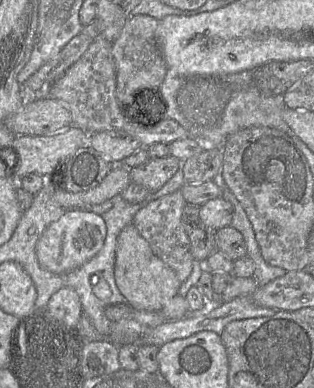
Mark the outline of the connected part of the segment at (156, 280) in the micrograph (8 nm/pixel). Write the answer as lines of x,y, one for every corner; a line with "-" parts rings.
132,223
126,225
118,235
114,276
126,302
138,310
161,311
181,287
176,273
152,252
149,243

